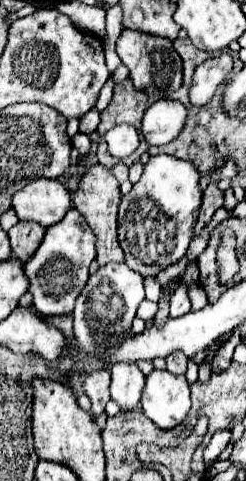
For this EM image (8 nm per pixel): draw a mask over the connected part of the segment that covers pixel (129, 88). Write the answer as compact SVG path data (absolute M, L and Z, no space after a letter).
M124 80L114 86L114 98L108 108L102 112L102 122L98 126L100 136L118 124L130 124L140 132L140 122L148 106L156 102L156 96L148 96L142 90L136 90L130 80Z

